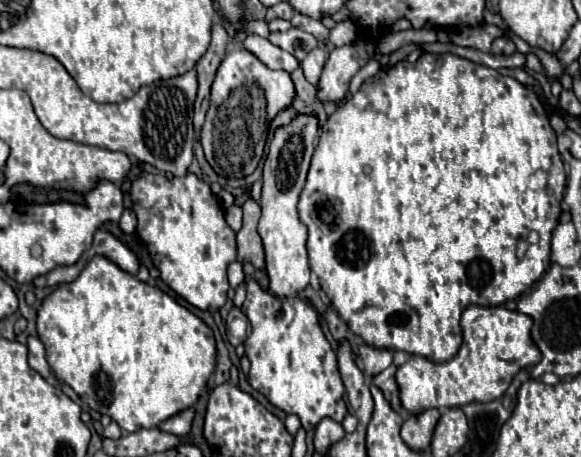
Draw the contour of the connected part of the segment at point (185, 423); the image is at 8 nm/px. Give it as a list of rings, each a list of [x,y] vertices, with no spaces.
[[[185,409],[185,411],[169,417],[167,421],[163,421],[163,423],[159,425],[159,429],[165,431],[165,433],[183,437],[183,435],[187,435],[189,429],[191,429],[191,421],[193,421],[193,411],[191,411],[191,409]]]

